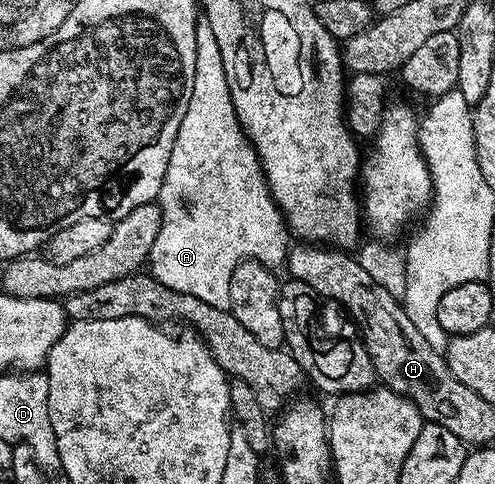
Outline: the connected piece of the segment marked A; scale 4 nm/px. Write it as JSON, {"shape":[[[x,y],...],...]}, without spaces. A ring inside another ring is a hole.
{"shape":[[[204,16],[198,17],[195,28],[195,80],[191,84],[191,100],[187,104],[187,112],[183,112],[183,124],[179,124],[175,144],[167,160],[167,172],[159,199],[161,227],[159,236],[155,236],[155,244],[151,244],[147,263],[148,273],[159,280],[159,284],[167,284],[167,288],[175,292],[187,292],[187,296],[199,296],[199,300],[215,304],[215,308],[229,309],[231,272],[235,272],[240,262],[259,262],[259,254],[251,242],[241,242],[239,228],[225,228],[225,222],[209,222],[209,180],[217,180],[217,174],[225,174],[223,170],[245,170],[245,162],[253,162],[256,158],[255,148],[243,132],[231,104],[231,88],[227,88],[227,72],[223,72],[223,56],[219,56],[215,32],[211,32],[211,24]]]}

